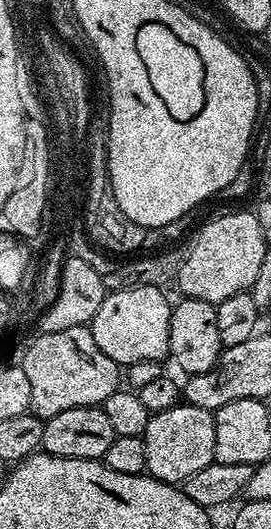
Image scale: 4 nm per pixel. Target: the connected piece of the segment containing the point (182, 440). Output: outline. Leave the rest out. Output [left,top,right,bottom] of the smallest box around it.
[142,402,214,486]

